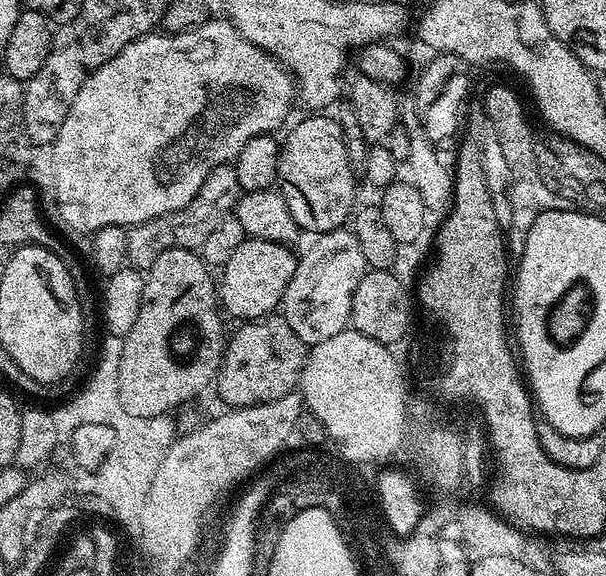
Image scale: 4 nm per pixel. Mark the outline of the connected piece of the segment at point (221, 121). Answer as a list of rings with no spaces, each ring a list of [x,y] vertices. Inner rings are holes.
[[[211,18],[199,28],[175,35],[152,34],[133,40],[129,46],[125,46],[125,50],[121,50],[121,54],[109,58],[105,66],[92,72],[85,86],[77,90],[77,98],[73,98],[73,106],[69,106],[69,114],[65,114],[65,122],[61,122],[61,130],[57,134],[59,148],[55,148],[55,172],[59,172],[59,196],[63,196],[63,200],[71,200],[71,204],[79,204],[79,208],[87,208],[87,220],[91,220],[91,224],[87,224],[87,234],[96,232],[95,224],[102,228],[121,226],[128,229],[137,222],[145,222],[158,216],[170,217],[171,213],[181,210],[181,206],[194,198],[197,190],[201,190],[201,182],[205,182],[213,169],[222,164],[231,164],[241,146],[249,142],[249,138],[278,133],[278,128],[283,123],[288,123],[287,115],[291,112],[291,103],[296,103],[297,100],[297,84],[291,73],[274,56],[246,40],[230,19],[222,19]],[[135,96],[139,96],[139,104],[133,102]],[[141,102],[143,122],[133,122],[133,104],[141,106]]]

